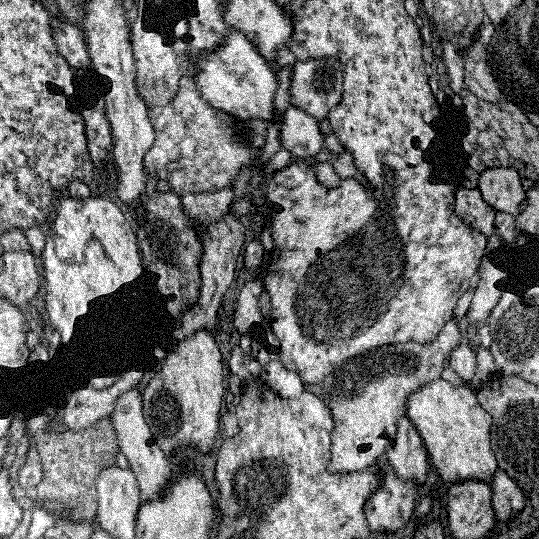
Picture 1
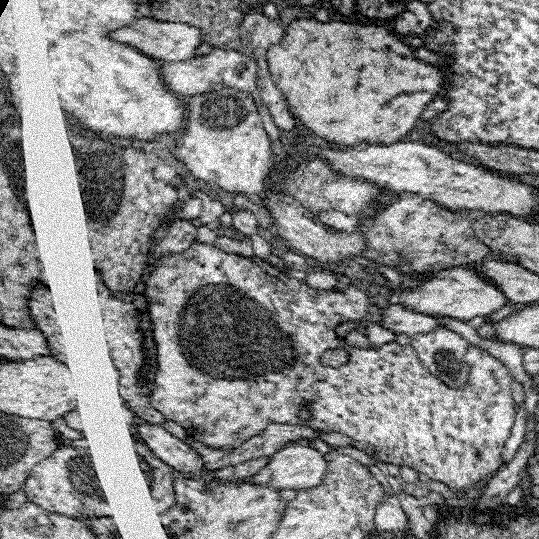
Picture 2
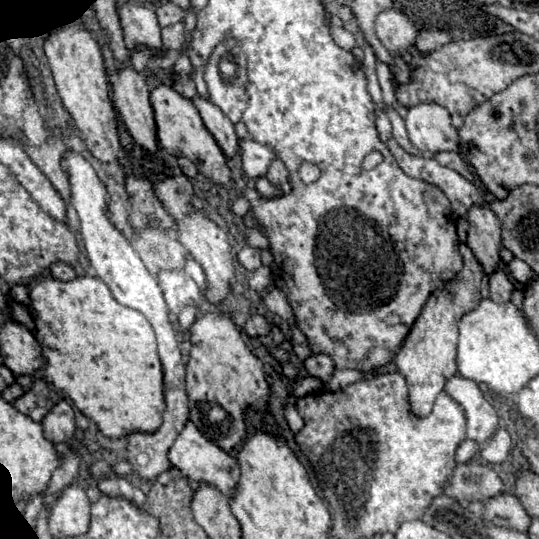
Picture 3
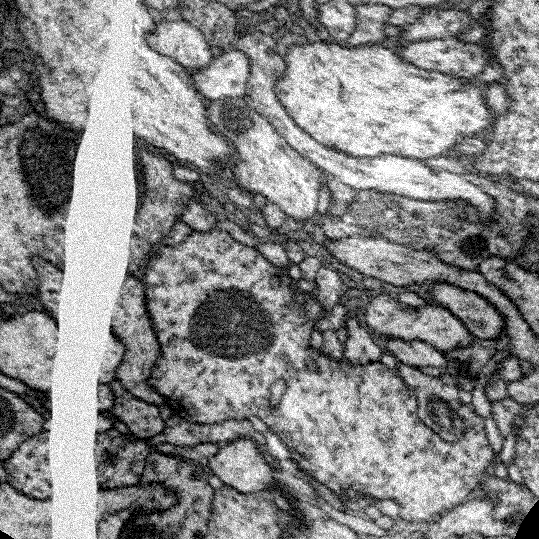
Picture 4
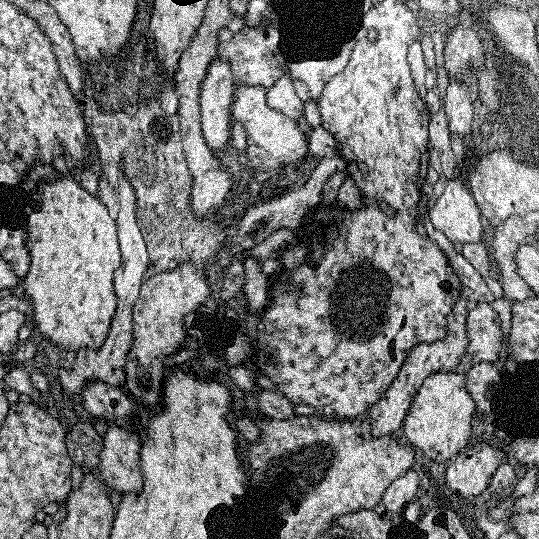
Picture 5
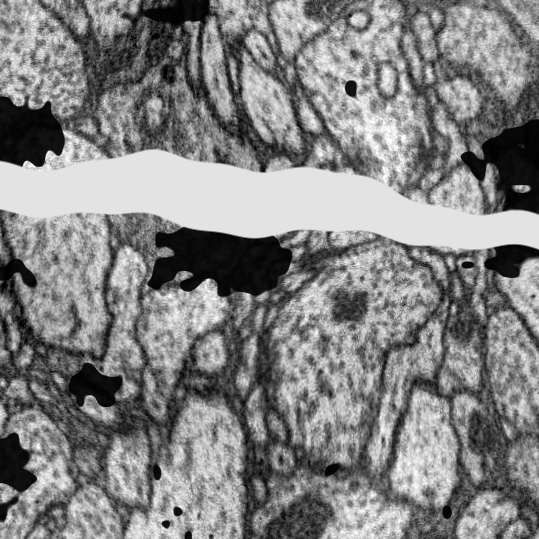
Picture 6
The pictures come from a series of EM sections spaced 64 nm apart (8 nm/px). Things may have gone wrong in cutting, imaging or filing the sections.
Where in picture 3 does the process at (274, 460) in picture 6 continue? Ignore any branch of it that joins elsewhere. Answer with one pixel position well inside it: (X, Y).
(319, 365)

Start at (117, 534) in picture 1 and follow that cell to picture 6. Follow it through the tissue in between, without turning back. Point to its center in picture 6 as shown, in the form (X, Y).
(127, 471)

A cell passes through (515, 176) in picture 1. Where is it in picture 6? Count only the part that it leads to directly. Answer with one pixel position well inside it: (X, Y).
(460, 201)

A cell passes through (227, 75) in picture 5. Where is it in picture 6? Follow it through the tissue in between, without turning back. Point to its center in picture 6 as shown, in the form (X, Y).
(212, 43)

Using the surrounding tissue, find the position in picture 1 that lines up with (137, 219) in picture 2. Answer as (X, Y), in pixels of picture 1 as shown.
(275, 428)

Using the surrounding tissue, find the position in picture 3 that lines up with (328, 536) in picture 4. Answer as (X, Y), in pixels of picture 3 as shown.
(393, 41)

